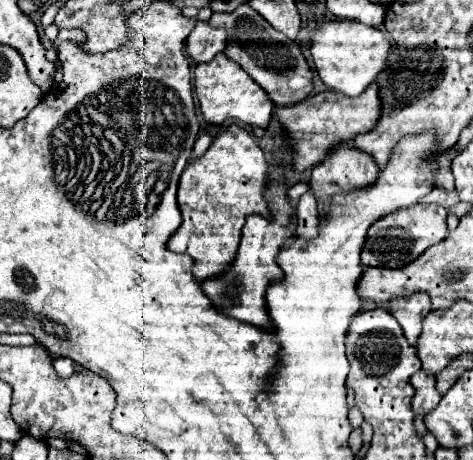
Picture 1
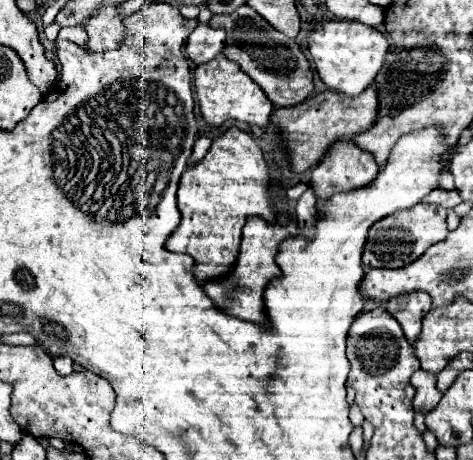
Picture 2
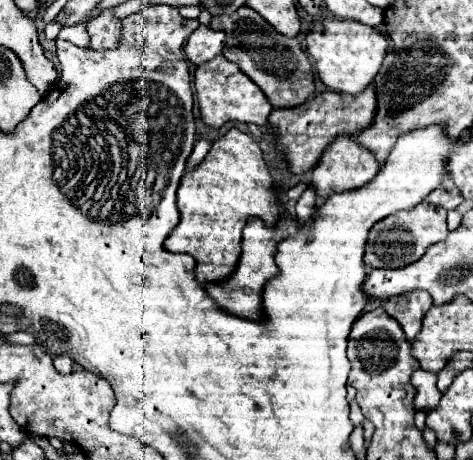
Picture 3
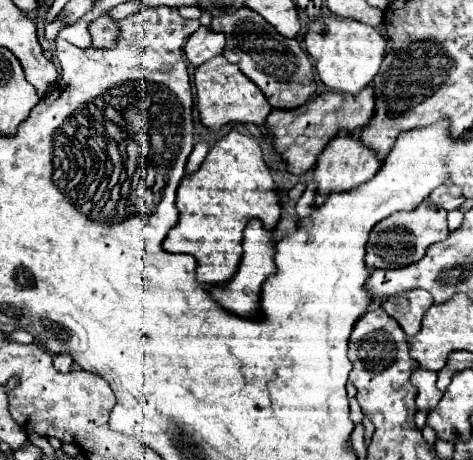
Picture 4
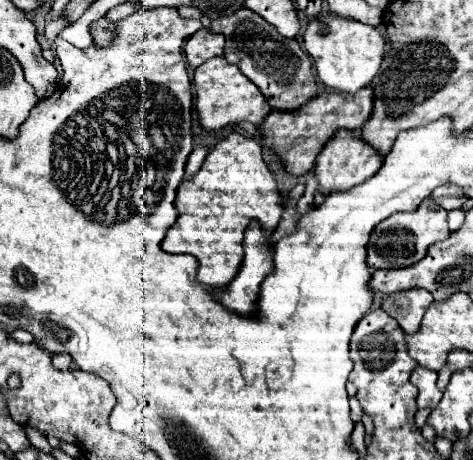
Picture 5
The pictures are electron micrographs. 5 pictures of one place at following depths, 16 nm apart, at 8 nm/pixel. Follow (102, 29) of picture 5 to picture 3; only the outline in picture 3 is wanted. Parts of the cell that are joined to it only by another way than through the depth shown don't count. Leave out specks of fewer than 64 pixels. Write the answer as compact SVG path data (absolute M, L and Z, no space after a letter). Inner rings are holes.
M104 8L96 18L86 20L90 34L90 50L112 50L122 40L122 20L114 16L114 8Z

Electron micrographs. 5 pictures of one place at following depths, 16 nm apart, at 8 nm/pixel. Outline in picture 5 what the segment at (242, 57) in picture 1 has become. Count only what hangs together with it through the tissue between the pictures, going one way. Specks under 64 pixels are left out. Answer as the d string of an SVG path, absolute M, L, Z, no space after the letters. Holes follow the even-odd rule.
M248 8L236 10L232 16L222 16L220 20L212 20L212 32L220 32L226 36L224 58L230 64L236 64L246 78L250 78L268 104L274 110L294 110L306 104L316 94L316 78L312 70L310 56L300 48L298 40L288 40L272 28L272 24L260 20L256 12L248 12Z

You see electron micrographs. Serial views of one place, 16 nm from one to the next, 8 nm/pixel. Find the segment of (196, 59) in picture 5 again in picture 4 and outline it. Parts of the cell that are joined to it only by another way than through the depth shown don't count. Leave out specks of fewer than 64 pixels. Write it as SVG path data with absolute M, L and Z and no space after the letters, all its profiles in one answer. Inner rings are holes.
M200 26L186 42L186 58L192 66L200 66L208 62L210 58L222 54L226 44L226 36L222 32L214 32L206 26Z

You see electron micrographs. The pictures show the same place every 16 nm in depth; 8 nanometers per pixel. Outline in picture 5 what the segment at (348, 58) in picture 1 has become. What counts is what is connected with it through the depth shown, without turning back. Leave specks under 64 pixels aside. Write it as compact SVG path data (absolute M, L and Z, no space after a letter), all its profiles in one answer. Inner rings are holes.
M322 14L310 20L304 32L304 46L306 52L314 58L320 80L328 88L334 88L336 92L356 94L358 90L368 86L380 70L386 40L374 26L366 26L350 18L340 18L336 14Z

